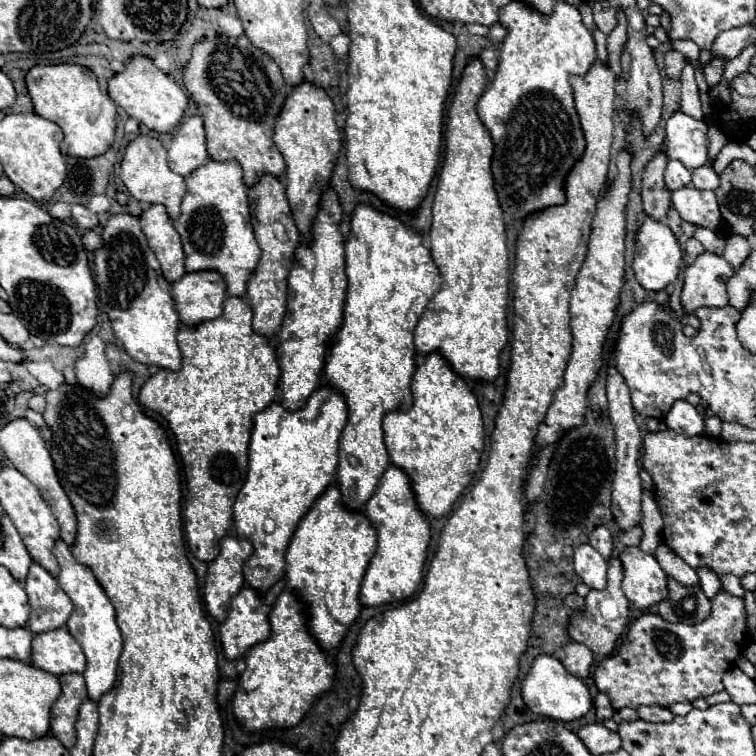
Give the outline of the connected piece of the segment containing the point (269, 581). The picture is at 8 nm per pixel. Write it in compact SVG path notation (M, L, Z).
M330 384L314 390L298 410L286 410L280 402L274 402L254 416L248 478L234 502L236 534L254 544L254 554L244 564L248 586L268 590L284 578L284 556L298 522L336 478L338 438L346 420L344 394Z

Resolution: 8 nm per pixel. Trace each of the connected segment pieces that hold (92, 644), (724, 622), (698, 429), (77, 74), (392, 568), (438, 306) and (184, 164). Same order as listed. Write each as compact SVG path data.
M60 538L54 544L54 556L58 558L60 568L62 568L62 572L58 574L58 584L74 602L74 612L70 614L66 626L86 654L84 678L86 678L86 686L88 686L88 696L92 700L98 700L102 694L106 694L114 686L118 656L122 652L122 636L120 636L120 630L116 624L116 610L112 606L110 598L106 596L104 588L96 580L94 572L88 566L78 564L70 552L70 546Z
M720 590L712 600L710 616L698 624L672 624L660 618L660 614L644 612L630 624L624 640L626 642L594 670L596 686L610 696L614 710L644 704L668 708L676 702L694 702L696 698L724 690L724 672L750 642L744 600Z
M686 400L676 402L666 414L664 422L670 430L676 430L678 434L688 434L688 436L704 434L704 416Z
M78 64L34 66L26 74L26 86L34 104L34 112L62 128L62 154L94 158L110 148L116 130L116 104L107 92L102 92L96 74L90 68Z
M394 464L388 466L364 510L378 530L378 548L364 574L360 590L362 604L380 606L412 596L422 582L426 550L430 544L430 524L416 502L416 494L412 490L412 480L408 478L408 474Z
M470 58L462 78L456 86L446 124L446 150L444 162L438 176L438 188L434 194L432 208L432 228L430 228L430 252L442 274L442 288L428 302L428 310L418 320L414 332L414 344L420 354L438 350L462 378L474 380L494 380L498 376L498 356L508 342L508 324L506 324L506 306L508 306L508 284L510 284L510 262L506 250L506 228L500 202L494 190L492 178L492 154L494 142L486 126L476 114L476 102L486 90L486 70L480 58Z
M192 114L180 124L168 148L168 164L180 176L188 176L194 168L208 160L206 134L200 114Z

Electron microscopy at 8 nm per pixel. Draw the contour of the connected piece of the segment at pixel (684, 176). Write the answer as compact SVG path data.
M668 160L668 166L666 166L666 174L664 174L664 180L666 180L666 186L670 190L678 190L678 188L684 188L690 184L690 170L684 168L682 162L678 160Z

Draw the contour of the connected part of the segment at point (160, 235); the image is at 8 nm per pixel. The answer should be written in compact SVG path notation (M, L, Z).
M152 204L140 216L142 230L148 238L150 248L156 252L156 258L162 264L162 274L168 282L176 282L184 276L184 250L180 234L172 224L172 218L166 212L166 206Z

